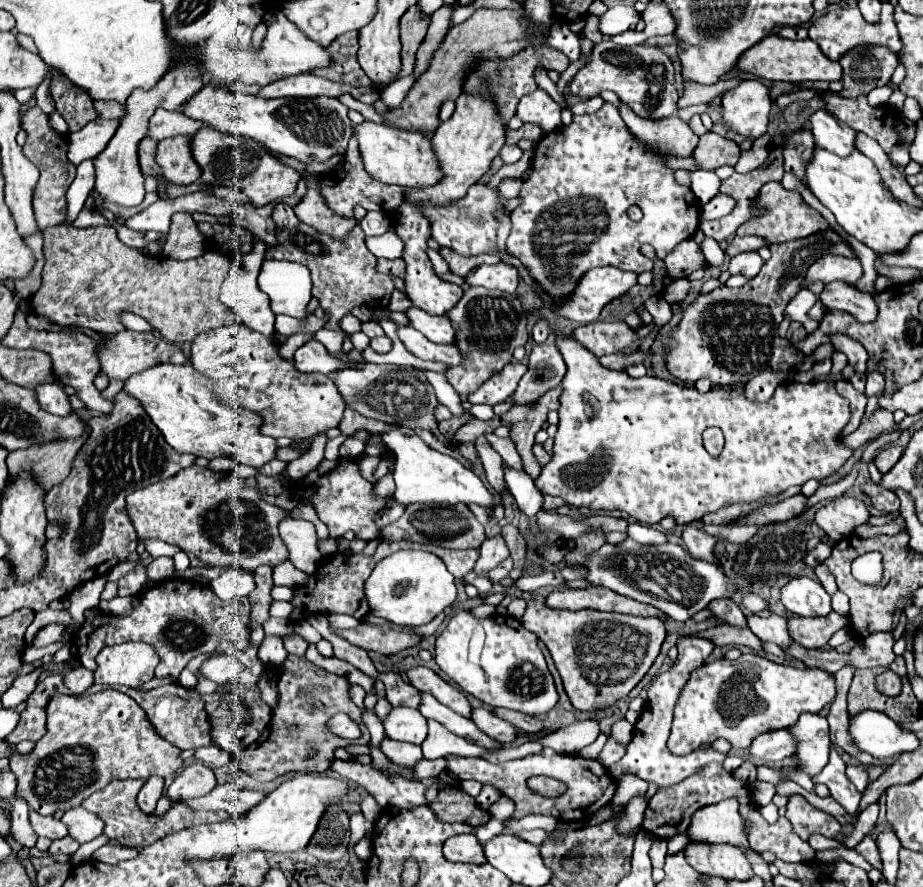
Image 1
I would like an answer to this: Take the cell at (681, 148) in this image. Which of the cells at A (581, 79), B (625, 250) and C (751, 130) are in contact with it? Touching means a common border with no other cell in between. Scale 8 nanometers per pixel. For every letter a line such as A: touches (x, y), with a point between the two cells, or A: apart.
A: touches (645, 118)
B: touches (629, 129)
C: apart

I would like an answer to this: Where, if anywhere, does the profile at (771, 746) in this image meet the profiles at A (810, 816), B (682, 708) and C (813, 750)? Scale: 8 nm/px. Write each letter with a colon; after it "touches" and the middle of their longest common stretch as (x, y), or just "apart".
A: apart
B: touches (763, 733)
C: touches (792, 741)

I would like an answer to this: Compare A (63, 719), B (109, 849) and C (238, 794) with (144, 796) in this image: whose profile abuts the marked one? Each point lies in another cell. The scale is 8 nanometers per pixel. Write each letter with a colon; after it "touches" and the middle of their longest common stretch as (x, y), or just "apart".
A: touches (155, 775)
B: apart
C: apart

